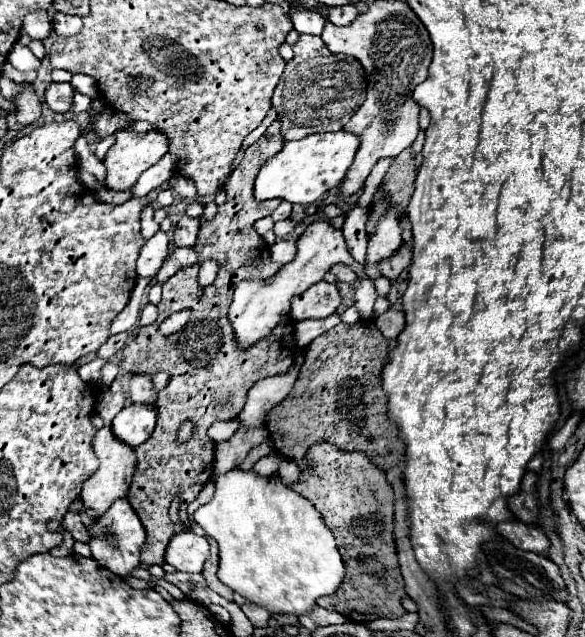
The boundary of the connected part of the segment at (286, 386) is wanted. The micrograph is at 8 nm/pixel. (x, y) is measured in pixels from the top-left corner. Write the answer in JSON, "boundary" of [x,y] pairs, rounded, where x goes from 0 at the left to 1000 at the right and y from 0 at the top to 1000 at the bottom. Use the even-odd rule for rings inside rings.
{"boundary":[[[508,553],[508,559],[501,562],[501,571],[494,578],[491,587],[477,587],[477,590],[460,590],[443,597],[422,622],[422,634],[409,650],[409,666],[426,669],[426,672],[439,672],[453,662],[456,647],[477,634],[501,609],[508,590],[511,590],[511,578],[518,575],[518,556]]]}

